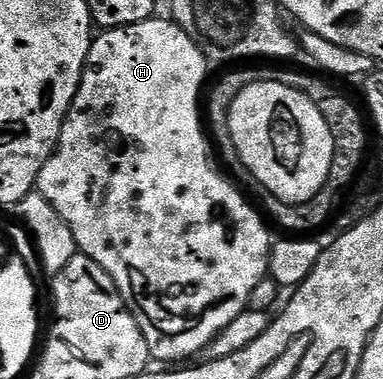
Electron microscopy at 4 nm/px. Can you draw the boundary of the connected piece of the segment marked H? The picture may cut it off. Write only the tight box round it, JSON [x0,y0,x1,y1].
[36,19,272,363]

